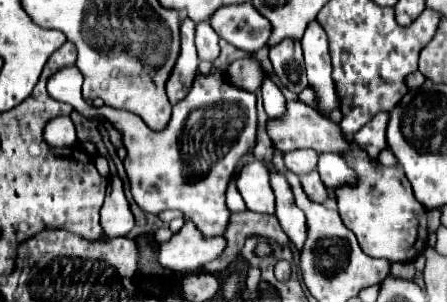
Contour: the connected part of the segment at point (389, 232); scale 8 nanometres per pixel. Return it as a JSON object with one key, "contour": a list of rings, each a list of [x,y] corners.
{"contour":[[[353,148],[349,152],[349,166],[359,174],[355,186],[337,188],[337,206],[343,222],[353,230],[361,250],[371,258],[391,258],[391,262],[415,260],[427,242],[427,214],[415,200],[411,184],[403,170],[397,168],[373,168],[369,156],[363,150]]]}

